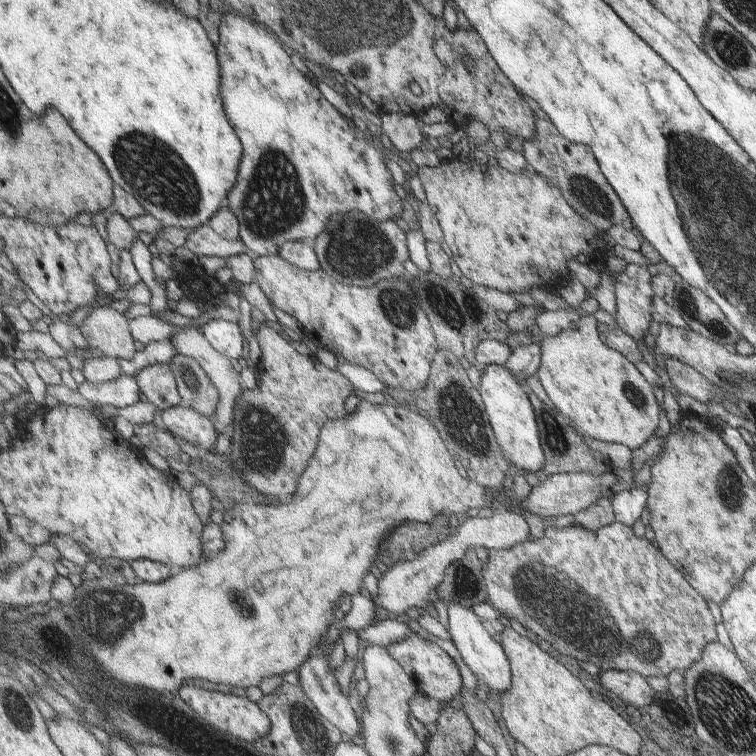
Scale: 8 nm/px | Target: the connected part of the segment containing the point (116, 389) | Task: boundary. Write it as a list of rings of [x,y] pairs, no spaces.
[[[121,375],[108,383],[94,383],[89,380],[77,384],[78,393],[85,401],[99,405],[115,405],[118,408],[130,407],[141,400],[139,381],[129,375]]]

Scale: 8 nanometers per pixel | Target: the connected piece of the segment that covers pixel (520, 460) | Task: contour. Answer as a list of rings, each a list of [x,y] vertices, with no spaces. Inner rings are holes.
[[[493,363],[482,368],[478,389],[484,401],[485,414],[492,423],[492,430],[497,430],[497,442],[501,442],[501,450],[505,450],[510,464],[517,467],[519,474],[522,470],[533,472],[537,468],[543,468],[543,454],[535,428],[536,415],[531,410],[532,403],[527,400],[526,392],[521,390],[519,381],[503,365]]]

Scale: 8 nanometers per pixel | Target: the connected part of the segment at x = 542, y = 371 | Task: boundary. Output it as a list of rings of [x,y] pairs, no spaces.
[[[585,318],[577,330],[573,327],[560,332],[557,336],[542,339],[538,345],[541,352],[537,378],[549,400],[570,420],[578,433],[597,441],[619,443],[632,450],[641,446],[657,428],[659,408],[653,398],[651,386],[647,386],[647,382],[637,372],[635,365],[616,350],[605,346],[591,324],[593,322]]]

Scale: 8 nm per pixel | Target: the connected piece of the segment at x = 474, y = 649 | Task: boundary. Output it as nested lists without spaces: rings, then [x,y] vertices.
[[[447,602],[448,635],[453,646],[459,652],[463,662],[468,666],[476,680],[487,684],[490,690],[505,693],[510,685],[510,666],[500,643],[495,641],[492,631],[472,609],[463,608],[459,603]]]

